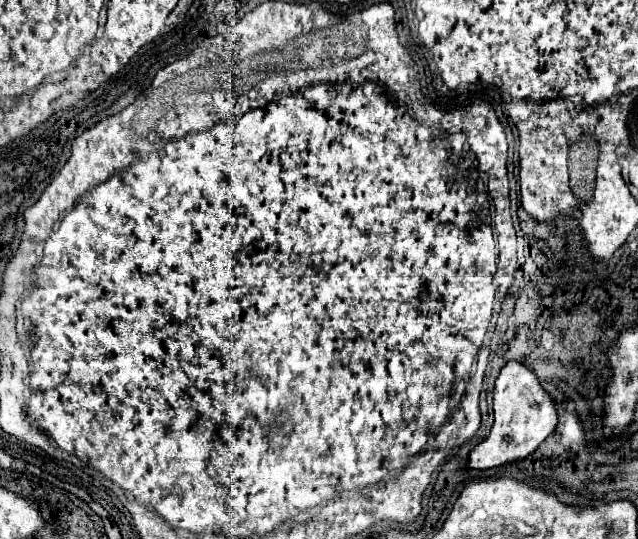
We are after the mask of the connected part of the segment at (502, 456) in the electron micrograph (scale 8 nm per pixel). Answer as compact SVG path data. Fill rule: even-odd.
M510 361L496 379L492 431L482 443L478 443L472 449L466 467L468 469L492 469L492 467L500 467L500 465L506 465L518 459L526 459L556 429L556 423L558 423L556 403L540 387L538 377L526 365Z

